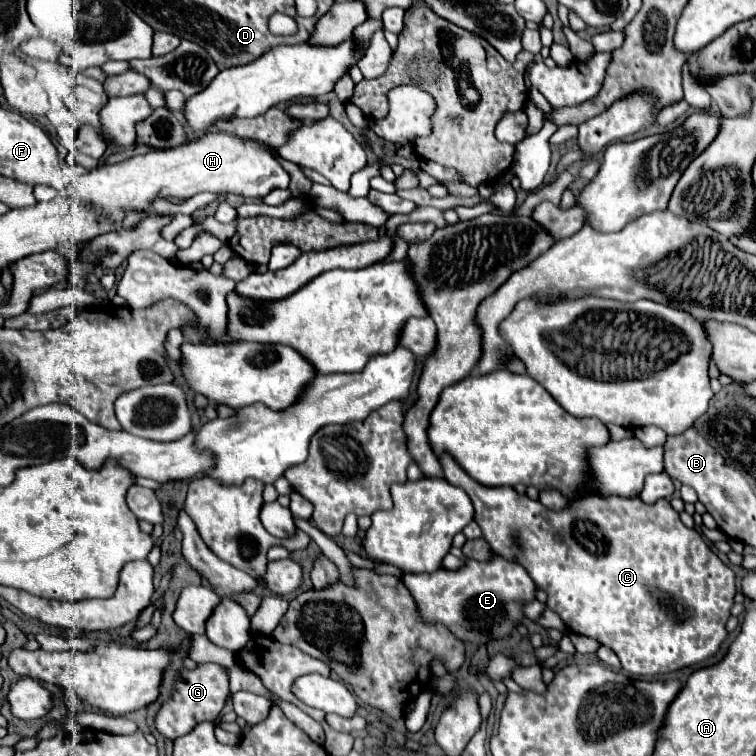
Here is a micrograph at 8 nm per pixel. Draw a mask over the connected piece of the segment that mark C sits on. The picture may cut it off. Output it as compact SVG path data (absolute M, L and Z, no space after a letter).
M442 453L442 457L438 457L440 465L442 465L442 471L444 471L444 479L450 483L450 485L456 485L460 489L464 489L468 493L468 497L472 499L474 503L474 509L476 509L476 515L474 515L474 521L480 525L482 529L482 537L488 541L488 545L492 547L492 551L508 561L516 561L520 563L524 569L528 569L528 575L532 577L532 581L536 583L536 589L542 589L546 595L548 595L548 601L546 605L556 611L560 615L560 619L566 623L566 627L578 635L584 635L584 637L590 637L594 641L598 641L600 645L612 649L618 657L620 657L620 663L622 667L628 671L628 673L634 673L634 675L664 675L664 673L670 673L670 671L678 671L682 667L690 667L694 663L700 663L708 657L712 657L720 643L726 639L726 621L730 617L730 609L734 605L734 593L736 593L736 585L734 585L734 573L732 569L722 563L718 559L718 555L704 543L702 535L696 531L696 529L688 529L678 513L670 507L670 503L666 499L660 499L652 505L640 501L638 497L636 499L620 499L620 497L612 497L612 499L600 499L600 497L584 497L582 501L578 499L576 505L568 505L566 509L562 511L550 511L546 509L540 501L534 501L530 499L528 495L520 495L514 491L514 487L486 487L474 479L470 479L470 475L466 475L466 471L448 455L448 453Z

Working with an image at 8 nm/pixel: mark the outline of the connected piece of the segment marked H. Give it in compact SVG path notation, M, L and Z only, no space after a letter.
M210 129L200 139L174 149L148 151L116 165L96 167L88 175L74 179L66 197L84 199L100 213L122 219L124 211L148 209L150 201L156 197L176 197L184 201L196 193L212 191L262 199L274 189L288 189L288 183L290 175L278 163L274 147L264 147L264 143L256 143L254 139L240 139L238 135Z

